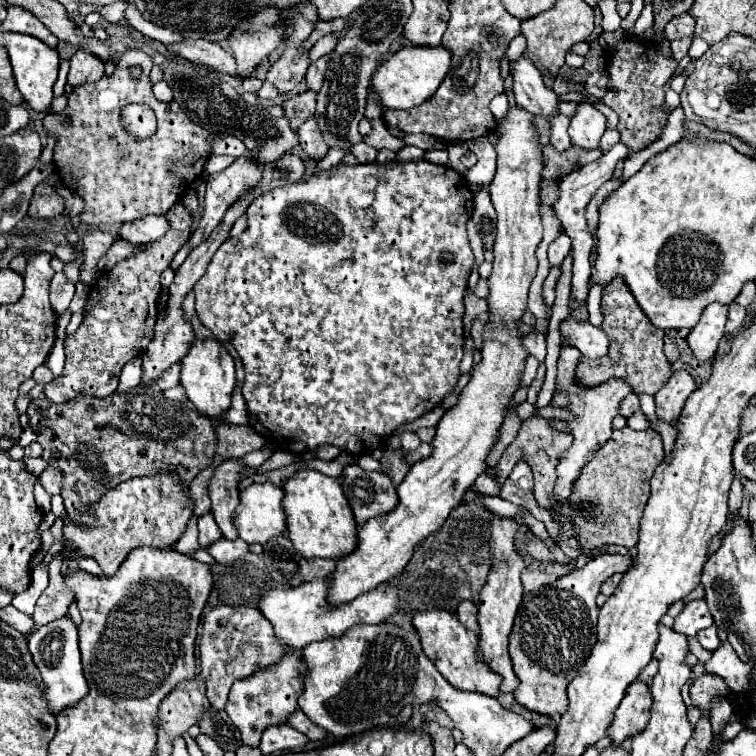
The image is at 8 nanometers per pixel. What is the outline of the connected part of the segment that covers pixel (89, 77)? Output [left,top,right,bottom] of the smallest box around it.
[69,49,105,87]

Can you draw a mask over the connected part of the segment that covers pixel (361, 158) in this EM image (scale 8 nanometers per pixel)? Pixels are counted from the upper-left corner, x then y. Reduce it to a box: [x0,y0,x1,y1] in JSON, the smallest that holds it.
[351,143,377,163]

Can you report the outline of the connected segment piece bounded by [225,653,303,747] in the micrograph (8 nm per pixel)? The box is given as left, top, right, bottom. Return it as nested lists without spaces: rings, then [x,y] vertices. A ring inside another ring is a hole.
[[[287,653],[287,659],[283,659],[275,667],[269,667],[267,671],[257,671],[251,679],[241,679],[239,683],[233,683],[225,711],[229,719],[235,723],[235,727],[241,731],[241,739],[245,745],[257,747],[265,727],[285,723],[289,711],[299,709],[297,699],[299,691],[303,691],[301,673],[303,673],[301,655]]]

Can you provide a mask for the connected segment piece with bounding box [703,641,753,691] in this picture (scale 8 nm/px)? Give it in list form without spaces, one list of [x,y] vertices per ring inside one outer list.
[[[729,641],[721,643],[719,649],[713,651],[711,659],[705,665],[705,673],[719,675],[727,681],[733,691],[749,691],[753,689],[751,679],[751,665],[743,663]]]

